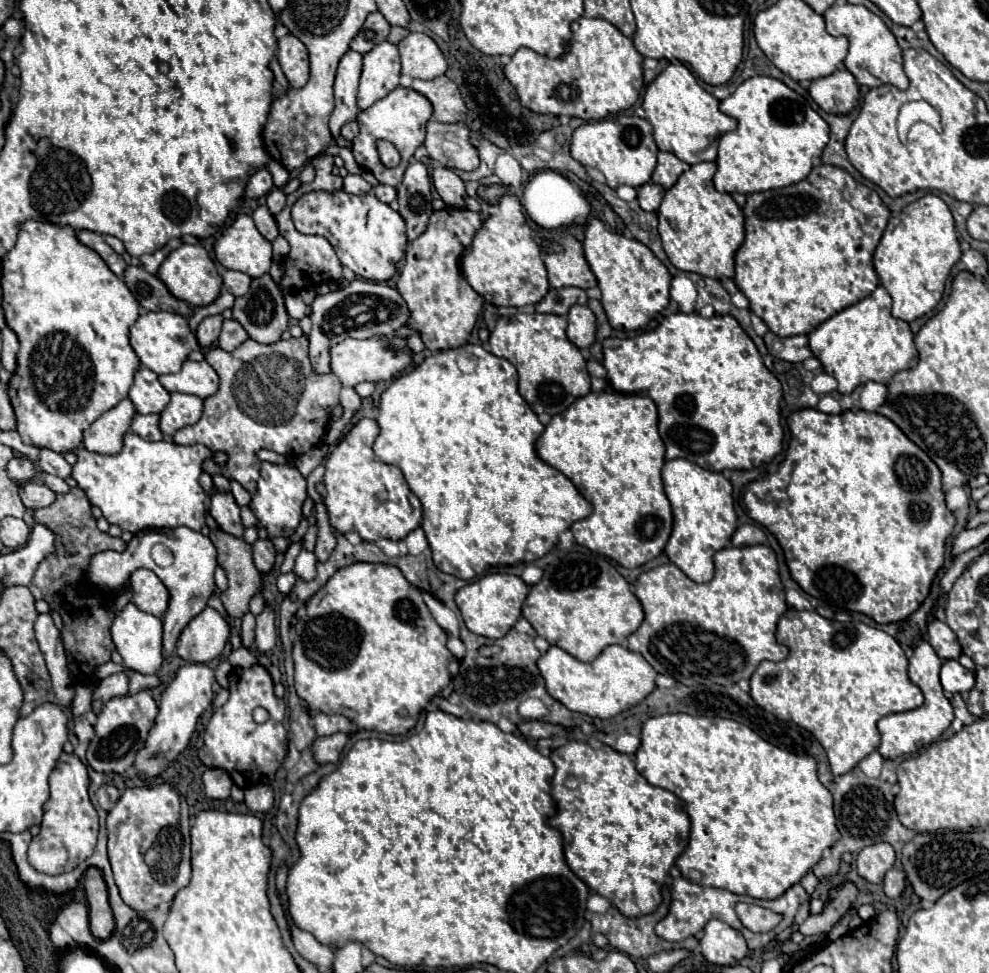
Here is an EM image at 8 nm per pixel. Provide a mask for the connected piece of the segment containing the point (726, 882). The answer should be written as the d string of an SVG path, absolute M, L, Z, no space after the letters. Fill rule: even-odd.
M667 713L667 715L659 715L659 717L651 717L645 721L643 729L641 729L641 745L635 753L635 765L637 771L651 783L657 787L663 787L671 793L675 793L683 805L685 811L691 819L691 837L689 837L689 845L687 849L677 857L675 865L679 867L681 875L691 882L698 883L704 887L717 887L717 889L727 889L731 893L737 895L749 895L749 897L759 897L759 899L777 899L779 895L783 895L793 883L799 883L801 877L805 873L809 873L813 869L813 865L821 859L823 851L829 849L841 835L837 831L835 825L835 815L833 815L833 797L831 793L821 785L821 781L817 779L817 763L813 757L805 755L795 755L789 751L783 751L775 745L771 745L769 741L761 739L757 733L753 733L749 727L733 721L733 719L723 719L723 717L693 717L693 715L681 715L681 713Z

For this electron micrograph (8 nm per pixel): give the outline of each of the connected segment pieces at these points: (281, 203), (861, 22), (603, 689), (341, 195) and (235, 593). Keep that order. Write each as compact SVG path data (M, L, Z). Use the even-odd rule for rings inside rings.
M273 189L269 195L267 195L267 207L273 215L277 215L283 207L285 207L285 193L281 189Z
M831 5L825 13L823 19L827 23L827 31L831 35L845 35L849 37L851 49L845 57L845 67L849 73L853 73L853 77L857 79L859 85L867 85L867 87L881 87L881 85L895 85L897 89L907 89L909 87L909 79L903 71L903 57L901 57L901 49L893 37L893 33L887 29L887 25L875 15L871 13L867 7L863 5Z
M551 645L549 651L537 659L537 667L541 671L541 677L545 679L547 693L555 701L563 703L571 711L579 711L597 719L611 719L639 703L653 691L657 677L657 671L653 671L653 667L645 659L641 659L641 655L621 645L605 647L601 655L591 663L583 663L571 657L567 651Z
M345 191L305 193L291 207L297 231L305 235L323 235L335 249L339 261L369 281L387 281L395 275L397 263L405 257L407 235L405 221L373 193L349 195Z
M221 529L211 531L211 541L219 553L219 565L225 569L229 587L221 593L221 601L233 619L249 611L251 597L261 589L261 575L253 565L251 545Z

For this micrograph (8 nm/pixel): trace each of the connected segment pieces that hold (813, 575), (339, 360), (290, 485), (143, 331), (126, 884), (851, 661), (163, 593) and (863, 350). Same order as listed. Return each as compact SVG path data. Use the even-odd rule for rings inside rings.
M799 409L799 411L793 411L789 415L787 425L791 431L791 439L789 439L785 459L779 465L777 473L767 475L763 481L751 481L743 489L743 503L749 511L749 517L755 519L765 529L769 529L769 533L775 535L775 539L779 541L779 545L785 553L785 561L787 561L787 567L789 567L793 581L797 581L797 585L805 593L809 593L811 597L821 599L823 603L827 603L833 609L865 613L871 619L875 619L877 623L893 623L893 621L907 619L923 603L923 599L929 595L933 577L935 577L937 569L943 565L945 541L955 527L955 517L945 505L939 467L929 459L929 455L925 451L921 451L913 441L909 441L893 421L885 419L879 413L849 409L849 411L843 411L839 415L827 415L827 413L821 413L817 409Z
M391 337L387 341L379 339L343 339L337 345L331 345L331 371L339 377L339 381L345 387L355 387L357 383L363 381L389 381L393 379L399 371L403 371L411 361L413 353L407 349L405 339L401 337Z
M261 463L261 477L257 481L257 491L251 497L251 511L255 513L257 521L267 529L269 537L291 537L293 531L297 529L301 521L301 507L303 501L307 499L307 481L305 477L297 471L297 467L285 463Z
M157 311L157 313L141 315L131 325L129 339L131 339L131 347L137 353L141 365L151 369L157 375L177 373L181 369L181 363L189 357L189 353L199 347L195 335L189 331L187 319L177 315L177 313L169 313L169 311Z
M171 785L125 789L107 815L109 861L121 899L135 911L151 911L159 903L171 903L181 887L189 885L189 815ZM137 841L153 841L147 851Z
M787 609L777 623L777 641L789 647L787 659L773 663L763 661L751 675L753 701L773 713L781 721L793 721L815 735L829 757L833 775L851 771L865 755L873 753L879 745L877 721L889 713L911 711L923 705L923 693L907 677L907 657L899 643L881 629L865 623L839 623L839 629L817 611Z
M137 569L131 575L131 601L145 613L163 617L169 605L169 591L149 569Z
M881 285L859 303L815 327L813 333L809 333L809 347L821 361L825 373L837 379L837 391L841 395L849 395L867 381L887 383L897 371L917 365L917 349L909 323L891 315L891 297Z

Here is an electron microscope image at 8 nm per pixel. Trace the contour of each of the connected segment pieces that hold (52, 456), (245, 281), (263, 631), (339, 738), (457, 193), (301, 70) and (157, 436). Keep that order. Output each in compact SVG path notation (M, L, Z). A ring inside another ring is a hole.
M39 449L39 469L51 475L57 475L61 479L67 479L71 475L71 465L63 459L61 453L55 453L51 449Z
M223 269L221 271L221 281L223 281L223 287L233 293L235 297L239 295L245 295L245 291L249 289L249 283L251 283L251 277L241 273L241 271L231 271L231 269Z
M267 605L259 615L257 615L257 627L255 627L255 649L261 653L267 653L273 649L277 641L275 635L275 611Z
M335 733L329 737L317 737L311 745L313 757L317 763L337 763L341 757L341 751L347 743L347 735L345 733Z
M435 167L433 173L433 185L445 205L449 207L465 207L465 183L459 179L459 175L449 167Z
M285 35L279 39L277 59L291 87L303 87L307 83L309 55L307 55L307 47L295 35Z
M135 413L135 417L131 419L131 431L137 433L143 439L149 441L161 441L165 439L159 431L159 415L139 415Z

